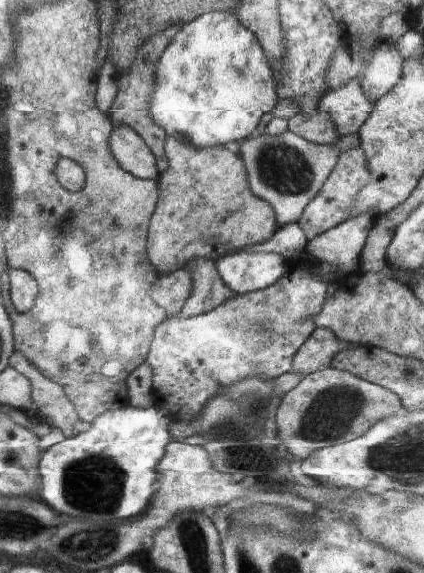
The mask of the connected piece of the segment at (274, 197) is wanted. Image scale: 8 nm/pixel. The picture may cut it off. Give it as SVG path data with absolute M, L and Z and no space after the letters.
M286 129L282 135L260 135L246 139L240 145L240 159L248 178L251 192L260 199L270 202L276 213L278 228L292 225L300 219L306 206L321 189L330 172L336 167L340 153L360 146L358 134L339 137L333 146L308 141L294 131Z

